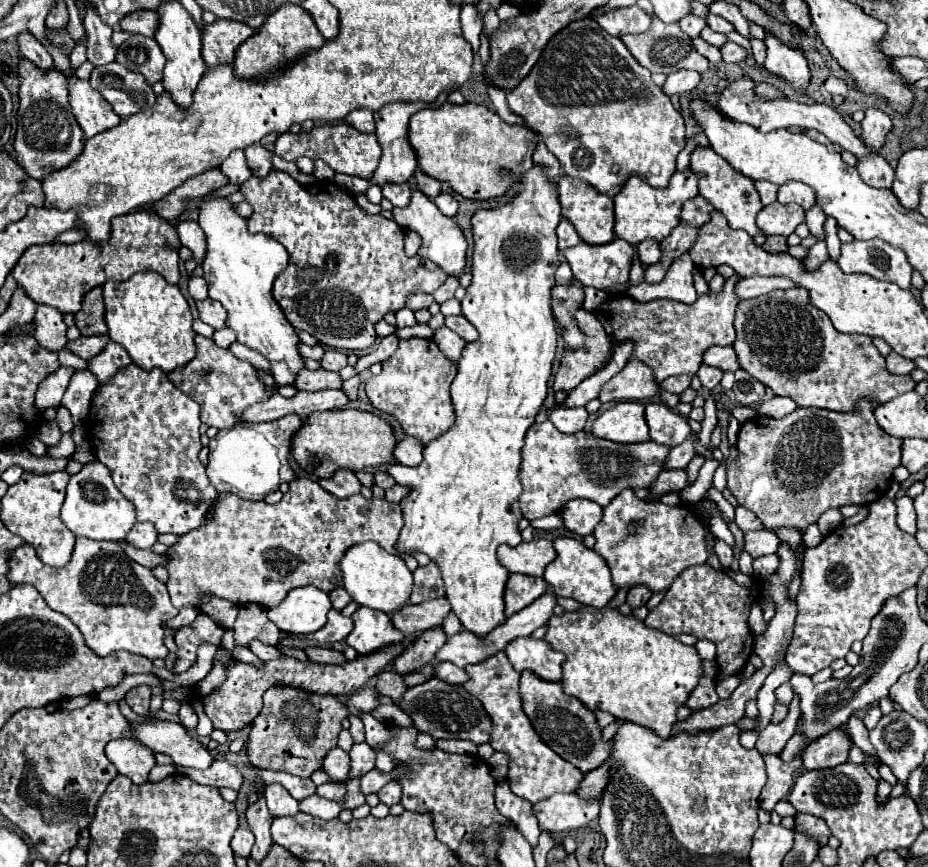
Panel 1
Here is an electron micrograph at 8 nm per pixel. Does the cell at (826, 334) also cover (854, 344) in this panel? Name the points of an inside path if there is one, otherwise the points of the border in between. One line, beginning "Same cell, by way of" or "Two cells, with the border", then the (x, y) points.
Same cell, by way of (837, 343)

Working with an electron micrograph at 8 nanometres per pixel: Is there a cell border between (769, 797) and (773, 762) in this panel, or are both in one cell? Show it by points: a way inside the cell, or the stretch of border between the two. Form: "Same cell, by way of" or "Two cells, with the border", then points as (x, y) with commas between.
Same cell, by way of (773, 780)

